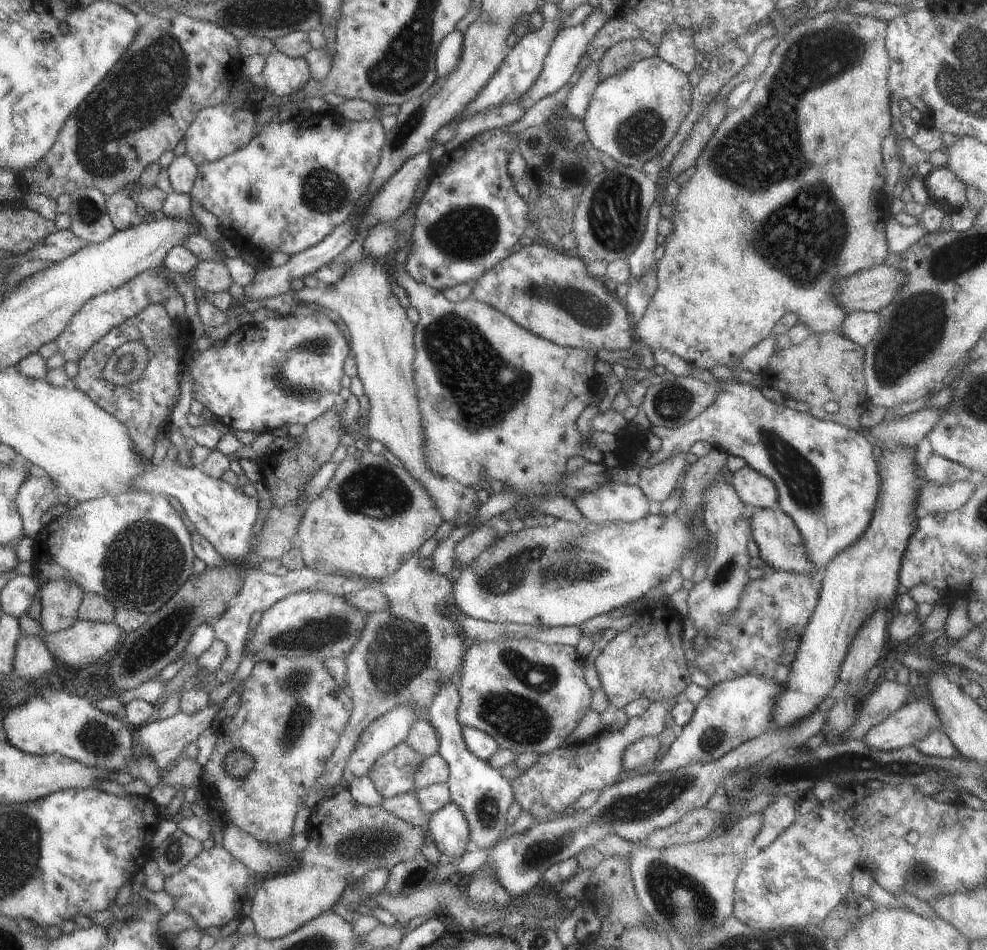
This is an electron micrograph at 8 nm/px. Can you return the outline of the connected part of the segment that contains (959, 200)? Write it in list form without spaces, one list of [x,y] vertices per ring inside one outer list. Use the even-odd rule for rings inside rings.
[[[947,166],[925,168],[925,188],[929,192],[929,198],[943,200],[949,212],[961,210],[967,206],[967,200],[965,200],[967,186]]]

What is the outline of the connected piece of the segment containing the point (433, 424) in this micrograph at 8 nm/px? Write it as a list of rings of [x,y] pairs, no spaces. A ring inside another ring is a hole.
[[[407,242],[397,248],[395,266],[397,284],[405,288],[411,308],[419,312],[413,334],[415,358],[411,372],[417,388],[417,408],[423,432],[421,460],[425,470],[437,478],[457,482],[465,488],[473,484],[487,484],[491,480],[507,482],[517,490],[529,488],[531,496],[527,496],[515,508],[525,508],[537,504],[539,500],[561,494],[563,488],[555,490],[555,486],[559,476],[565,472],[565,460],[579,452],[581,442],[575,420],[593,402],[603,382],[593,368],[597,362],[595,354],[591,350],[567,348],[535,336],[481,302],[449,302],[441,292],[419,284],[405,274],[405,246]]]

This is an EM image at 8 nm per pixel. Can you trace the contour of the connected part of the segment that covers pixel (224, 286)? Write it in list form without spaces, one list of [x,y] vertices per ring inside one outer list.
[[[215,260],[199,262],[191,270],[191,276],[193,276],[195,288],[201,292],[223,292],[223,290],[229,290],[229,286],[233,284],[225,264]]]

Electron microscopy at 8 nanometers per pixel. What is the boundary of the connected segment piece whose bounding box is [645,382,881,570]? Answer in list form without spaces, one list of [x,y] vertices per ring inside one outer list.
[[[721,382],[723,388],[717,394],[717,398],[693,420],[683,424],[677,430],[667,430],[659,426],[651,426],[649,432],[657,434],[661,438],[663,448],[659,448],[651,458],[647,460],[647,468],[659,466],[669,456],[677,452],[689,452],[689,446],[695,442],[709,442],[713,448],[723,450],[729,456],[739,456],[745,460],[745,464],[753,470],[757,470],[763,476],[769,476],[777,486],[777,512],[787,514],[791,518],[793,526],[799,530],[805,558],[817,568],[825,570],[833,558],[849,550],[863,532],[867,530],[867,524],[873,518],[875,502],[879,496],[879,470],[877,462],[873,460],[873,444],[859,432],[851,430],[847,426],[835,424],[835,422],[823,422],[813,418],[809,412],[795,412],[785,406],[773,404],[761,394],[761,388],[755,388],[751,384],[727,384]]]

